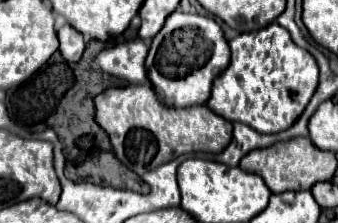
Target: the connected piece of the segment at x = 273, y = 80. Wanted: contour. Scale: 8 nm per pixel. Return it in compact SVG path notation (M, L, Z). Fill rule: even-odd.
M278 23L260 31L242 33L230 41L230 65L212 83L208 107L228 121L246 123L258 133L280 133L304 111L318 87L316 59L294 45L290 33Z

